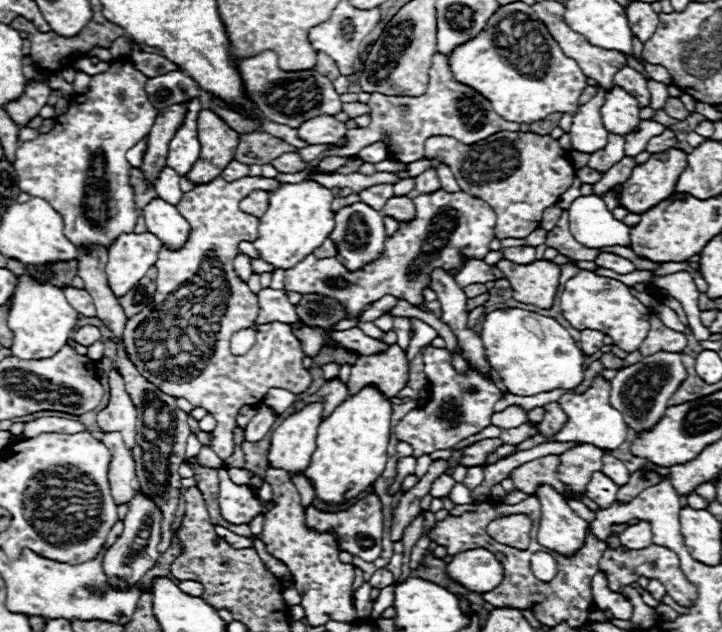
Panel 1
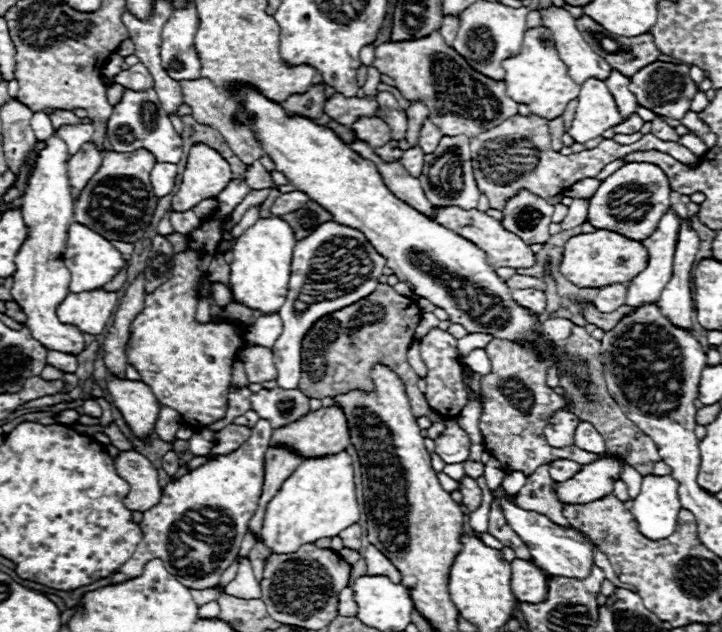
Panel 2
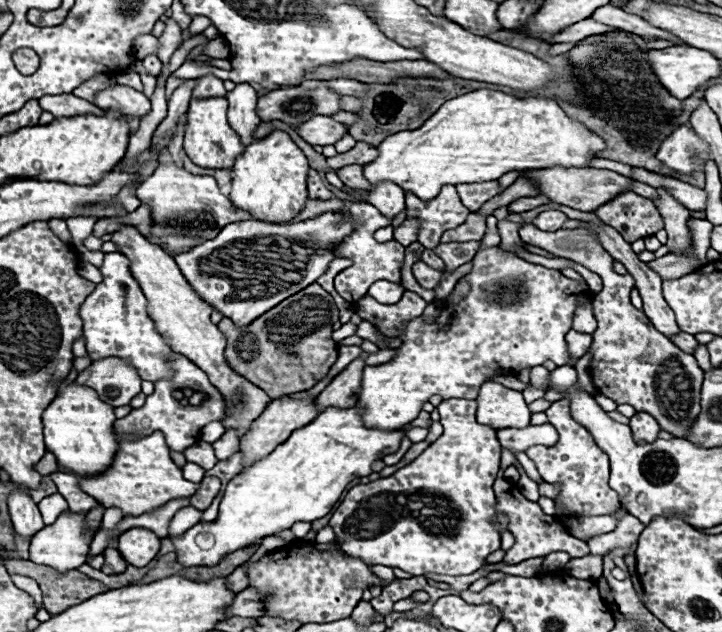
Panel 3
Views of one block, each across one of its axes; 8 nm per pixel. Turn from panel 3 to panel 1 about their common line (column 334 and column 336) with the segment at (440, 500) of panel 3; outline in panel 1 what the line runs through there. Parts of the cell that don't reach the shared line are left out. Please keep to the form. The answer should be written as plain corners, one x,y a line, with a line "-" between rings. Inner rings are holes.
370,492
366,498
356,500
354,504
336,510
336,512
328,512
328,510
318,510
316,506
308,506
308,510
304,512
306,518
306,526
318,530
318,532
330,532
334,530
338,534
338,546
340,550
346,550
362,560
376,560
382,552
382,502
378,498
378,494

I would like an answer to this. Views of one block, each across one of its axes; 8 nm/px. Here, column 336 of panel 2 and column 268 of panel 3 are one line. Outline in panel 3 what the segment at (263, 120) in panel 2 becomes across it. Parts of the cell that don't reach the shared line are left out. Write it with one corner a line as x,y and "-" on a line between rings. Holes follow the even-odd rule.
274,130
262,140
254,140
246,146
244,154
238,156
234,170
232,170
232,190
230,202
240,208
248,210
252,218
262,222
292,222
296,214
304,208
308,200
306,192
306,178
308,178
308,160
304,152
292,142
286,132

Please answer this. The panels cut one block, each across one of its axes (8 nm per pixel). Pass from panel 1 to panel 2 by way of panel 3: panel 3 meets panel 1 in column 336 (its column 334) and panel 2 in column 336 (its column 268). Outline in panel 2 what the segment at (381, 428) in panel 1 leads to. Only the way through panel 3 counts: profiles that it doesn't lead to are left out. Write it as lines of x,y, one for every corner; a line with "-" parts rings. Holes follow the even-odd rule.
342,450
326,458
306,458
294,470
294,474
270,500
260,536
270,552
286,554
320,538
334,538
344,528
356,524
358,518
360,510
356,502
352,458
346,454
346,450

